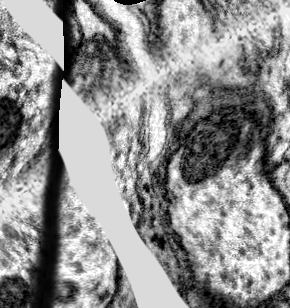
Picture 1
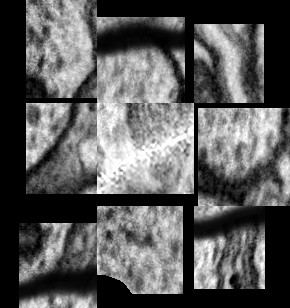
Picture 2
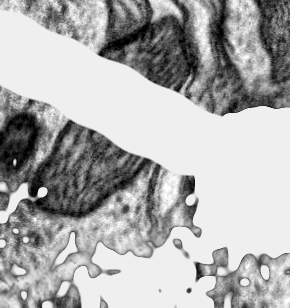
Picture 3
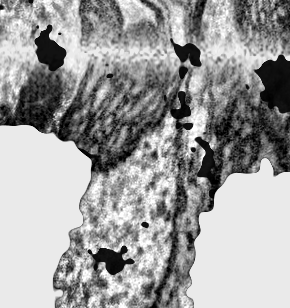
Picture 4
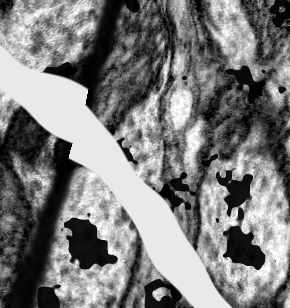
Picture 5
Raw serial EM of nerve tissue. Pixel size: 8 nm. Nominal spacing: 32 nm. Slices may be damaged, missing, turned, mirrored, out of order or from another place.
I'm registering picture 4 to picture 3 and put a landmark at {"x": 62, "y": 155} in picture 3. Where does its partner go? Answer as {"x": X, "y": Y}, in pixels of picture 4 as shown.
{"x": 88, "y": 100}

